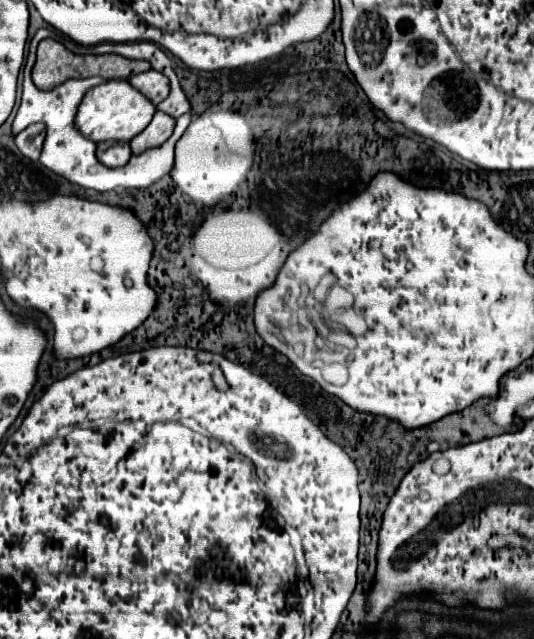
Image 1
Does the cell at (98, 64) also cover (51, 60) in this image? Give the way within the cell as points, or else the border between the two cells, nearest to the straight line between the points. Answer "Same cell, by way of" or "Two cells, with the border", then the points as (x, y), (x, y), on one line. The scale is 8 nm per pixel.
Same cell, by way of (74, 63)

